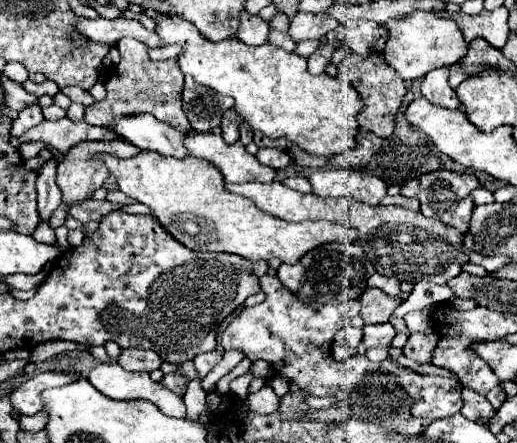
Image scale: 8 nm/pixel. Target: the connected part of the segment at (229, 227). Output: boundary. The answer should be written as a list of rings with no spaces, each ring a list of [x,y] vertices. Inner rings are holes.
[[[142,151],[140,155],[132,159],[118,159],[112,155],[96,155],[96,163],[104,163],[108,167],[108,175],[116,177],[116,189],[126,193],[128,197],[144,203],[150,207],[150,215],[184,247],[192,251],[222,251],[222,253],[234,253],[248,261],[268,261],[272,257],[278,257],[284,263],[296,263],[304,253],[318,247],[320,243],[354,243],[356,241],[356,229],[332,225],[328,221],[300,221],[300,223],[288,223],[276,217],[270,217],[256,209],[256,205],[240,195],[232,195],[224,189],[224,181],[220,177],[218,169],[212,169],[206,161],[192,161],[192,157],[186,159],[174,159],[164,157],[156,151]]]

